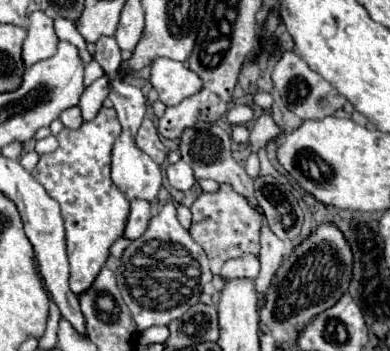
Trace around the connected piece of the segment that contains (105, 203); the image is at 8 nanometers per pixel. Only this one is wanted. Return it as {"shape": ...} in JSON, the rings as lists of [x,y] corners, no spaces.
{"shape":[[[101,108],[91,122],[75,132],[63,128],[57,134],[59,148],[43,154],[33,170],[33,178],[59,202],[67,232],[67,258],[71,266],[71,290],[85,292],[109,256],[109,246],[123,234],[129,214],[129,200],[111,182],[111,148],[121,126],[113,108]]]}

